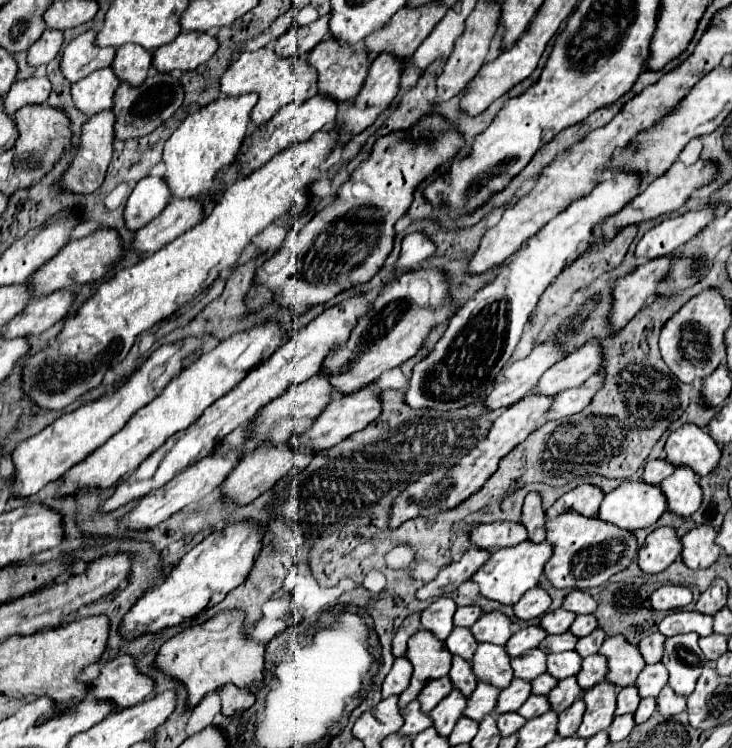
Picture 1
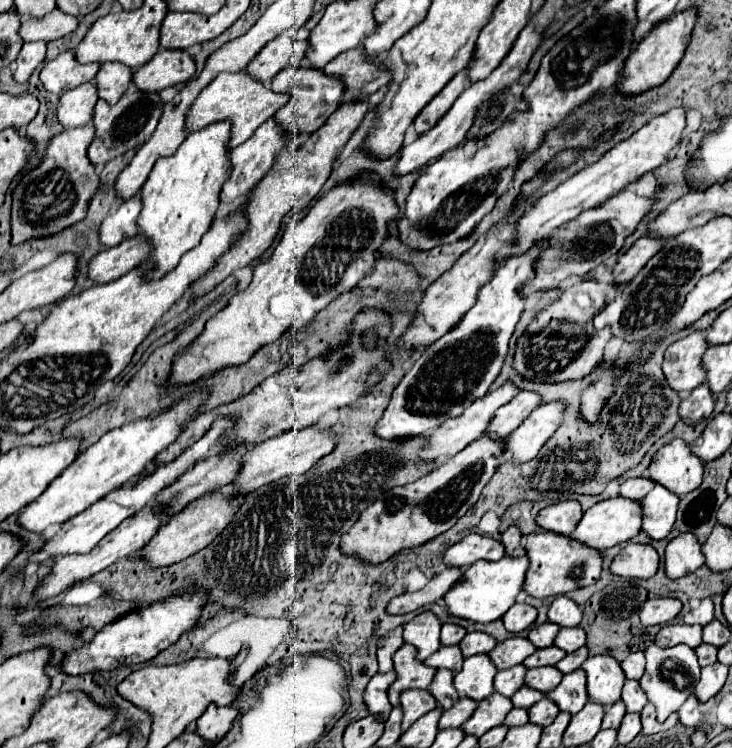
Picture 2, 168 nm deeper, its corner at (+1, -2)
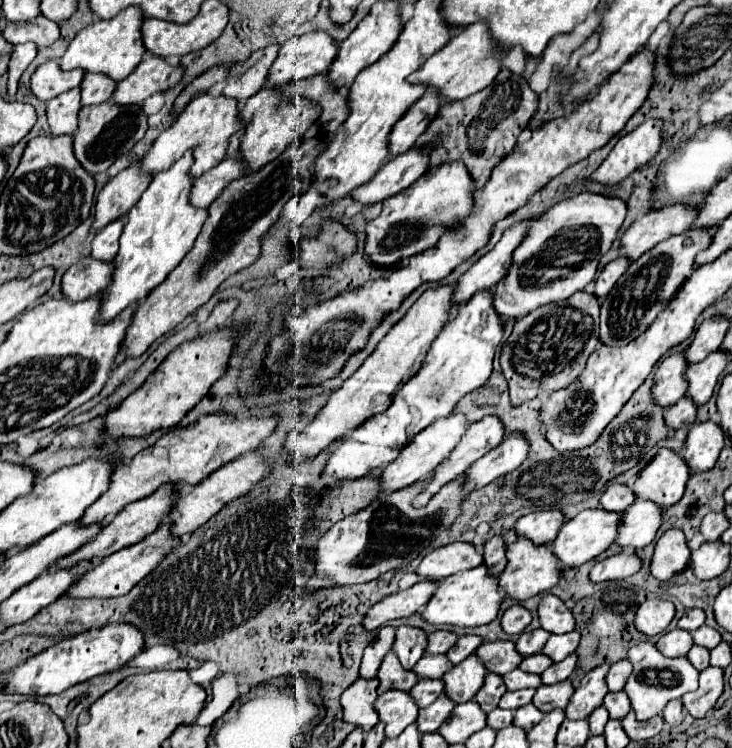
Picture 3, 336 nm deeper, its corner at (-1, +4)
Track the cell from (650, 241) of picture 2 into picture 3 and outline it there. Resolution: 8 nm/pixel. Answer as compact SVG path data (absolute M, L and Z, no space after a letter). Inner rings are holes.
M620 256L616 258L614 262L610 262L602 272L600 276L596 278L596 288L594 288L594 296L596 298L602 298L608 294L608 290L612 290L612 286L616 284L616 280L626 272L626 268L630 266L630 260Z

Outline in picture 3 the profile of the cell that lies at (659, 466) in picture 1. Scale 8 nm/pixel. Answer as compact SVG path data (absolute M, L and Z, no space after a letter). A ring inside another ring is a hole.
M612 484L612 486L608 486L606 492L602 494L598 508L622 512L622 510L626 510L634 500L636 500L636 498L634 498L634 494L632 494L632 490L630 490L628 486L624 486L624 484Z

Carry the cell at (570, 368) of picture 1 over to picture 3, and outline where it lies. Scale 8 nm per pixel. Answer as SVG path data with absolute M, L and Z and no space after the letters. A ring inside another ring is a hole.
M496 416L482 418L480 422L472 424L470 430L466 430L466 434L462 436L462 442L458 442L458 446L454 448L454 454L450 454L450 458L446 458L446 462L442 462L442 466L438 466L438 470L434 472L428 486L424 486L424 490L414 498L414 506L416 508L426 506L426 502L444 484L456 480L462 472L466 472L466 468L472 462L476 462L478 458L482 458L484 454L494 450L494 446L498 446L498 442L502 442L502 438L504 438L504 426Z

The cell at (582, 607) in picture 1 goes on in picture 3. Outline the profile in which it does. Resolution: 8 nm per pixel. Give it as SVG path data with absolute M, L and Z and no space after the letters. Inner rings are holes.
M546 594L540 600L538 618L540 618L540 626L550 634L566 634L574 630L572 612L564 606L564 602L558 596Z

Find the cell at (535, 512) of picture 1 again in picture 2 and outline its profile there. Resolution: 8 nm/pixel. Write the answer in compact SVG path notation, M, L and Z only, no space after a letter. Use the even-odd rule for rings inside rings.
M510 526L510 528L502 534L502 544L504 544L504 548L506 548L506 556L522 556L522 554L524 554L522 538L524 538L524 534L520 532L518 526Z

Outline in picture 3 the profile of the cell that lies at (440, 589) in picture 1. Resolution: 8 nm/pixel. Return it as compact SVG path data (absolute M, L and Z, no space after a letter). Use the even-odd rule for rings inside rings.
M424 580L424 582L414 584L408 590L386 596L384 600L380 600L368 610L366 618L362 620L362 626L366 626L366 630L376 630L376 628L382 628L388 620L406 618L420 612L422 606L426 606L426 602L432 598L436 586L438 582Z

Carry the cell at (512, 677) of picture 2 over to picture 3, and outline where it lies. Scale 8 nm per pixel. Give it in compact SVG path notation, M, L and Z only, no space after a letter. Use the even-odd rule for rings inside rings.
M490 672L490 674L486 674L484 684L478 690L478 694L474 696L474 700L478 702L478 706L482 706L484 712L490 712L490 710L494 710L498 706L498 700L500 700L500 696L504 692L506 692L506 688L502 684L502 678L498 674Z

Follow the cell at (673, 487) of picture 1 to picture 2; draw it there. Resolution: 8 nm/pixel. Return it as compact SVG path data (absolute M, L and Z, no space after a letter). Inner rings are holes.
M656 484L644 498L644 524L642 530L648 532L654 540L666 538L676 522L680 498L674 492L668 492L662 484Z

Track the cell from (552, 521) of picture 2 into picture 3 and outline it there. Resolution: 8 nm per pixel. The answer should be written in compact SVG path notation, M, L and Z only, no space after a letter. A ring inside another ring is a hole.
M536 510L532 514L522 516L514 524L516 536L524 536L532 540L536 546L550 544L550 540L558 534L564 524L564 516L560 510Z

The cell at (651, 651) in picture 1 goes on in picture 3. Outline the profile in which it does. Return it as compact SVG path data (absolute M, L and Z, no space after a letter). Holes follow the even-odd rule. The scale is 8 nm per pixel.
M620 660L620 662L612 664L610 672L606 676L608 690L610 692L620 692L624 688L624 684L626 684L626 678L630 676L630 670L632 670L632 666L630 666L628 660Z

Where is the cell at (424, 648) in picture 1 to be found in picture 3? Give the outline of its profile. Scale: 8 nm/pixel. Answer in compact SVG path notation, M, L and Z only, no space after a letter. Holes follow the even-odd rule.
M390 652L384 658L384 662L382 662L376 678L380 680L378 694L384 694L386 690L404 690L404 692L408 692L418 682L418 678L416 678L414 672L408 672L408 670L404 670L400 666L400 662L398 662L398 658L396 658L394 652Z

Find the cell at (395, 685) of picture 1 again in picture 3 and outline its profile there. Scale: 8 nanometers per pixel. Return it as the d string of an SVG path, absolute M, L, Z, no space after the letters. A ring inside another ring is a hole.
M358 678L350 688L346 688L340 696L342 706L342 720L348 724L354 724L368 732L374 724L378 724L378 714L374 712L372 704L378 698L376 694L378 680L362 680Z

